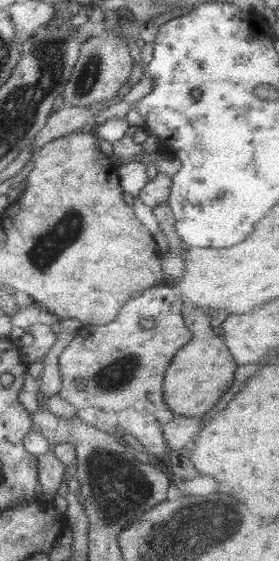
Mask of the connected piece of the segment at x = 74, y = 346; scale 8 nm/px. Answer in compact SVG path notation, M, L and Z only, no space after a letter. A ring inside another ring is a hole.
M161 283L158 285L151 286L146 290L141 292L141 295L137 298L129 298L129 300L124 304L124 307L121 309L121 312L117 316L117 319L108 324L104 324L102 326L94 326L94 325L84 325L81 330L74 336L74 339L68 344L67 348L64 348L62 352L59 354L59 365L60 365L60 375L62 377L62 386L60 392L58 393L66 402L69 402L76 410L76 417L82 419L84 422L96 427L98 430L107 432L108 434L117 435L117 430L124 430L124 434L132 434L138 442L145 447L145 452L149 454L149 456L154 460L154 456L168 456L171 454L170 447L164 437L162 432L162 426L164 424L168 424L172 419L176 417L174 411L168 407L166 401L164 401L163 397L163 377L165 376L166 370L168 369L169 364L172 362L174 355L180 348L183 348L190 340L192 339L192 332L187 328L187 325L184 323L184 303L181 298L181 295L177 293L174 285L172 283ZM152 317L154 321L156 321L156 326L150 330L144 329L140 321L142 319L150 319ZM82 378L86 381L82 387L78 387L76 385L76 380L82 380Z

